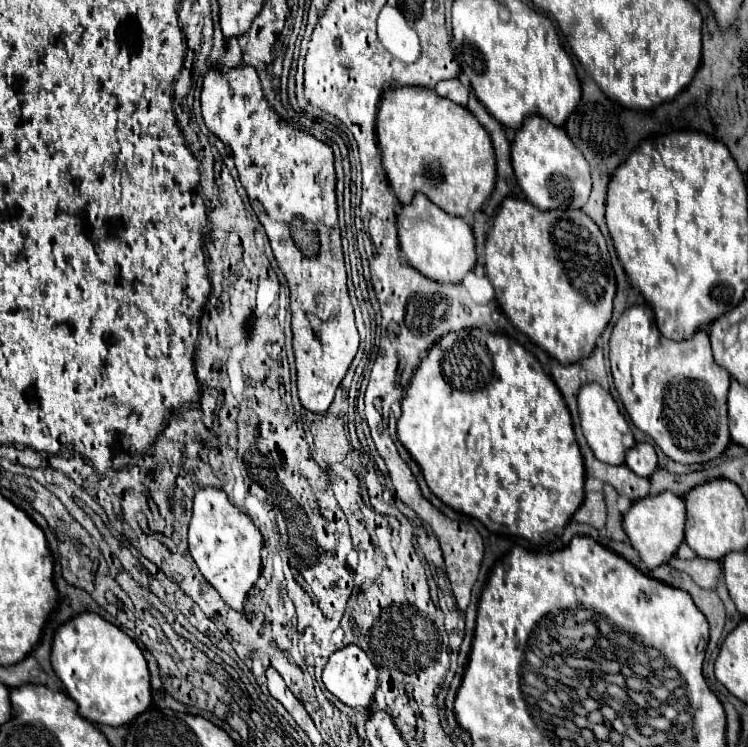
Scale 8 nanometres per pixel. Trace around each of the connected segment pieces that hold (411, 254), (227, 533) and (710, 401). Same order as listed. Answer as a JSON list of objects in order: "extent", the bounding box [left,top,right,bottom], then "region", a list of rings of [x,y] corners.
[{"extent":[397,193,475,283],"region":[[[417,193],[397,217],[399,247],[407,255],[409,265],[421,275],[441,283],[461,283],[475,265],[475,239],[471,227],[461,219],[447,215],[437,205],[429,203],[425,195]]]},{"extent":[189,487,263,611],"region":[[[205,487],[193,499],[193,517],[189,523],[189,551],[199,571],[215,587],[221,599],[235,611],[243,611],[243,603],[261,573],[263,537],[253,521],[241,513],[223,489]]]},{"extent":[609,305,731,465],"region":[[[633,305],[623,311],[619,321],[613,327],[609,341],[609,361],[615,381],[615,389],[625,405],[635,427],[649,435],[661,451],[677,463],[693,465],[705,463],[719,457],[729,445],[729,427],[727,427],[727,389],[731,383],[729,373],[719,367],[713,359],[711,343],[707,331],[695,331],[693,337],[685,341],[673,341],[661,335],[655,323],[651,307]]]}]

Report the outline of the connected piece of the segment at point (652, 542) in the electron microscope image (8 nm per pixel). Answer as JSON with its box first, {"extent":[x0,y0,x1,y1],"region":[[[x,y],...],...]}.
{"extent":[623,491,685,569],"region":[[[665,491],[661,495],[647,495],[639,501],[633,501],[629,511],[623,515],[623,531],[627,539],[631,541],[633,549],[639,553],[641,563],[647,569],[655,569],[661,563],[669,561],[677,547],[683,543],[683,527],[685,527],[685,503],[681,497],[673,495],[671,491]]]}

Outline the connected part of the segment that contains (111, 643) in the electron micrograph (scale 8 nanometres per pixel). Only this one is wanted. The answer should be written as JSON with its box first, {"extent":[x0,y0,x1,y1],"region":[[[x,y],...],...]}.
{"extent":[51,613,151,725],"region":[[[79,613],[53,635],[51,667],[77,703],[81,717],[97,725],[125,725],[151,703],[149,669],[139,645],[97,613]]]}

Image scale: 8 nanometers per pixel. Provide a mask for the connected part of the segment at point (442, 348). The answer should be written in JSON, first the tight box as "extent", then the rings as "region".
{"extent":[397,329,585,545],"region":[[[461,329],[457,333],[447,333],[441,341],[437,341],[429,349],[427,357],[415,369],[415,373],[413,373],[413,377],[405,389],[405,397],[401,399],[401,417],[397,421],[397,437],[403,443],[403,447],[411,453],[411,457],[419,463],[421,473],[423,473],[429,489],[445,505],[453,507],[455,511],[483,521],[483,525],[489,531],[495,531],[495,533],[507,531],[509,535],[527,539],[531,545],[545,545],[545,543],[555,541],[563,533],[565,525],[571,521],[573,513],[577,511],[577,507],[583,501],[585,469],[583,469],[583,457],[581,457],[579,445],[575,441],[569,409],[567,409],[557,385],[543,371],[539,361],[529,351],[525,351],[517,341],[511,341],[503,335],[485,333],[481,329]]]}

